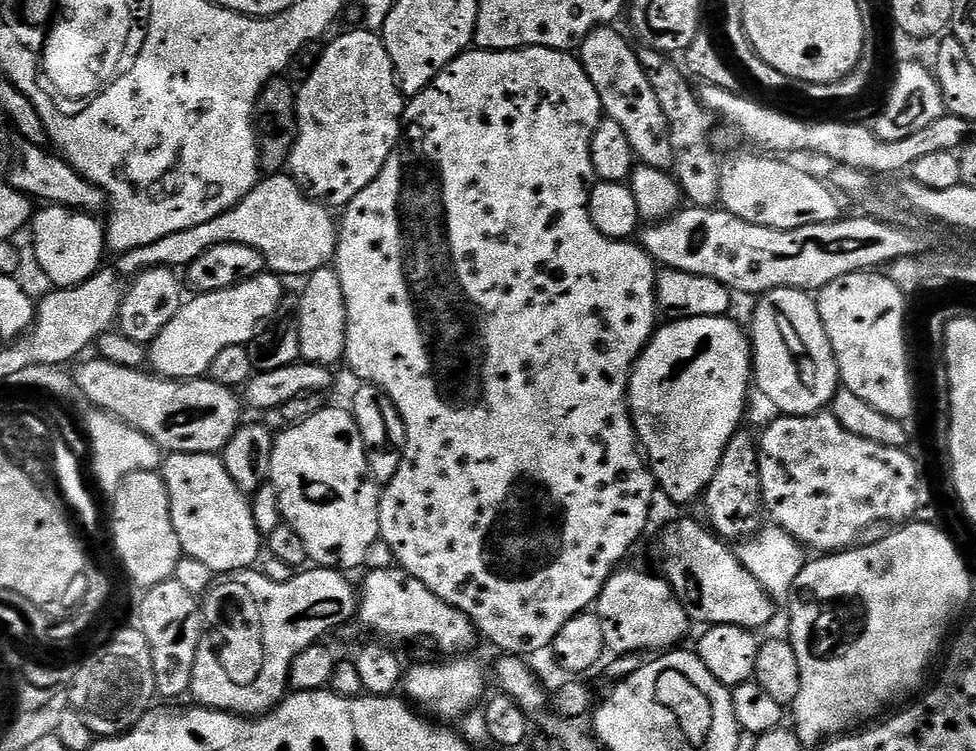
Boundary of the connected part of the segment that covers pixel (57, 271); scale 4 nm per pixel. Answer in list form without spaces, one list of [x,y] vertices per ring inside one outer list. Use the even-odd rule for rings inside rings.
[[[44,206],[31,223],[38,262],[56,288],[74,288],[95,276],[105,263],[106,228],[95,215],[59,206]]]

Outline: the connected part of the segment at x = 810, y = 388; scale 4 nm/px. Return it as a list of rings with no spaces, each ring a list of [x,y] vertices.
[[[783,286],[769,288],[757,300],[760,301],[757,302],[756,313],[752,316],[752,332],[750,328],[755,387],[760,387],[761,394],[774,407],[780,408],[776,410],[790,416],[808,416],[831,405],[832,395],[841,383],[840,371],[815,299],[803,288]]]

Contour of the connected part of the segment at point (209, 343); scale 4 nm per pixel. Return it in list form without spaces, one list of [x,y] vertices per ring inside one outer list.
[[[261,274],[229,288],[193,295],[194,298],[189,304],[188,301],[181,303],[178,314],[174,314],[172,321],[152,341],[150,345],[151,367],[161,377],[170,380],[194,380],[203,377],[214,362],[214,357],[222,350],[226,350],[226,346],[249,345],[256,339],[262,328],[260,323],[270,319],[279,310],[280,303],[284,300],[284,284],[285,281],[275,274]]]

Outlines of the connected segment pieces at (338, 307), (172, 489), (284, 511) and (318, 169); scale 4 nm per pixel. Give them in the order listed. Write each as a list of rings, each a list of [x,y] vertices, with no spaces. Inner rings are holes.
[[[325,266],[303,281],[304,293],[300,296],[300,321],[295,325],[300,335],[300,354],[309,364],[336,366],[344,360],[346,346],[346,302],[342,282],[335,267]]]
[[[170,452],[163,457],[162,475],[170,494],[170,516],[178,534],[180,551],[185,556],[210,566],[214,574],[242,572],[251,569],[262,556],[262,537],[254,526],[252,502],[236,485],[226,470],[223,459],[211,452]]]
[[[324,406],[273,439],[270,482],[278,490],[280,515],[306,542],[309,561],[326,568],[349,570],[369,559],[372,545],[380,535],[381,489],[368,471],[368,451],[362,442],[356,420],[347,407]]]
[[[375,31],[348,32],[340,36],[320,56],[312,68],[308,81],[299,85],[296,94],[296,145],[292,151],[290,172],[297,184],[325,205],[346,206],[382,170],[388,155],[396,150],[402,135],[402,121],[406,97],[400,91],[396,71],[390,62],[383,39]]]

